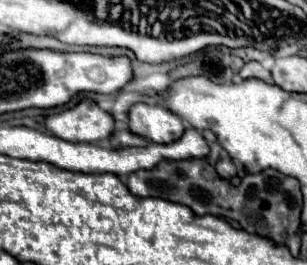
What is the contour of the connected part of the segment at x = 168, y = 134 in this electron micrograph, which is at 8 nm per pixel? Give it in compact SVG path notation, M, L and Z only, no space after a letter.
M134 103L130 107L128 129L152 143L172 143L184 133L184 125L176 113L146 103Z

